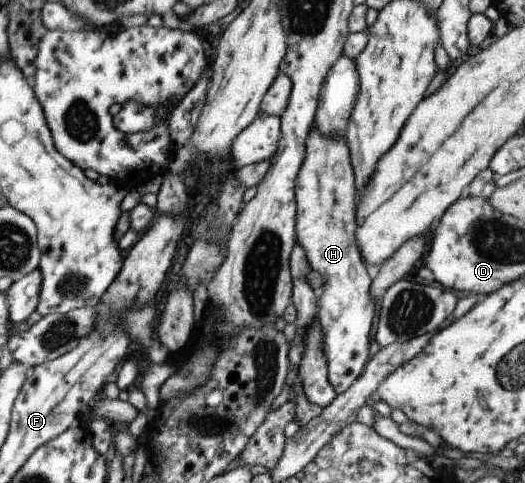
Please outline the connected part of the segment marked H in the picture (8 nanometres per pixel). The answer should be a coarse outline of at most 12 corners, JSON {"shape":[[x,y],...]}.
{"shape":[[313,126],[296,242],[325,280],[317,320],[339,395],[368,364],[371,278],[344,138]]}

